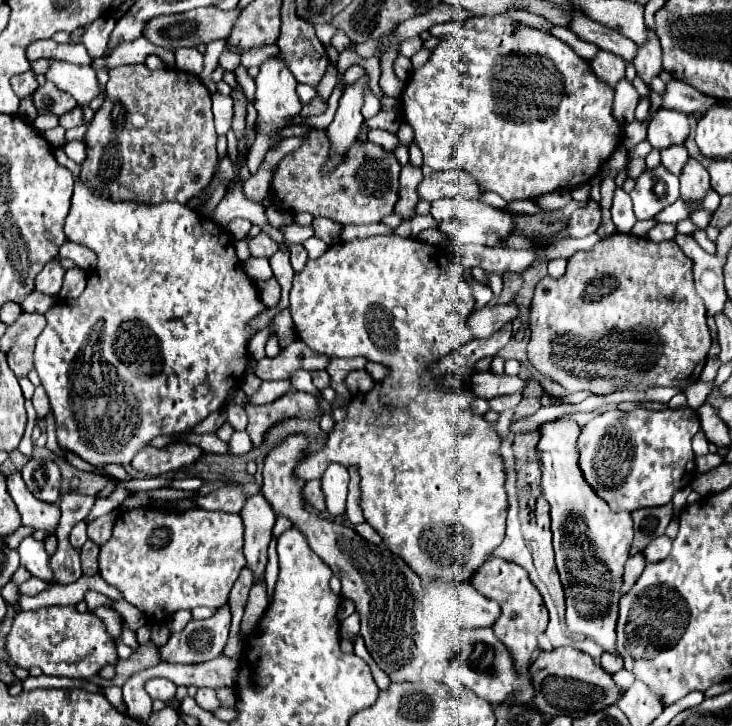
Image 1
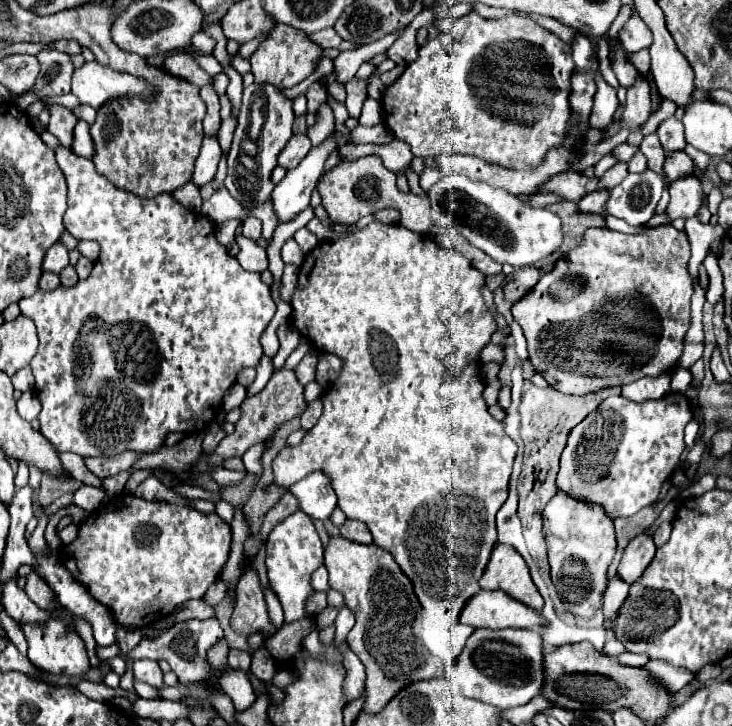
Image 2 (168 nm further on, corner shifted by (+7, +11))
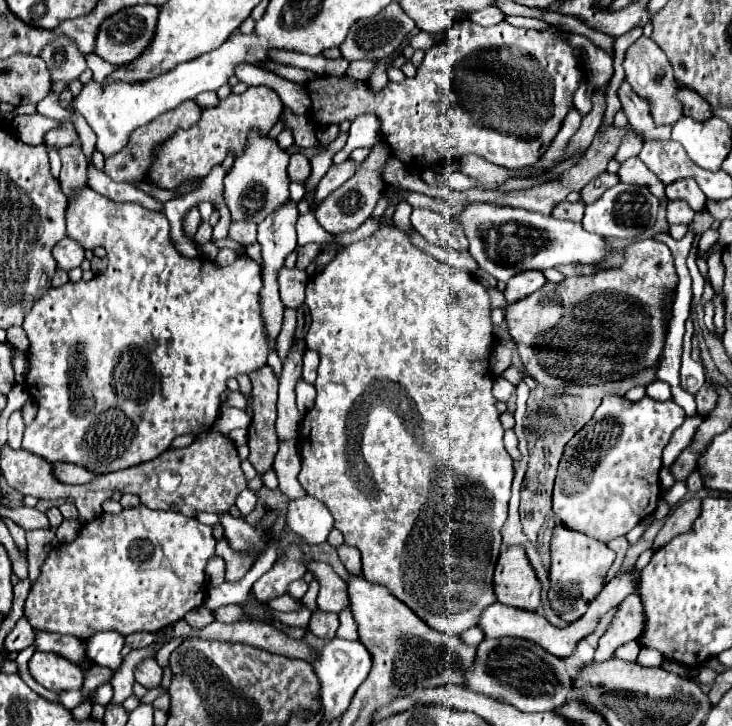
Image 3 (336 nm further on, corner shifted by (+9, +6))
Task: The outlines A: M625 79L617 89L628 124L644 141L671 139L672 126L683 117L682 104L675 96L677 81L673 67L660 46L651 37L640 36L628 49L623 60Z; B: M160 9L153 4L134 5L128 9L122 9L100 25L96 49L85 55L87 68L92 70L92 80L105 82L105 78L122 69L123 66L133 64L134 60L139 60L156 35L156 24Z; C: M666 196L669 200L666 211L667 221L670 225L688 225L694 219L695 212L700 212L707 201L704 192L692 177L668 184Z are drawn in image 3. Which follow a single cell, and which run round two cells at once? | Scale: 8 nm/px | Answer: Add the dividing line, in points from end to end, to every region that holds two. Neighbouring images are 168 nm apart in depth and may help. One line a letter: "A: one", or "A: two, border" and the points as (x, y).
A: two, border (625, 77), (648, 103), (651, 119), (658, 126), (671, 126)
B: two, border (92, 52), (95, 52), (111, 63), (122, 66)
C: two, border (669, 200), (682, 198), (694, 212)

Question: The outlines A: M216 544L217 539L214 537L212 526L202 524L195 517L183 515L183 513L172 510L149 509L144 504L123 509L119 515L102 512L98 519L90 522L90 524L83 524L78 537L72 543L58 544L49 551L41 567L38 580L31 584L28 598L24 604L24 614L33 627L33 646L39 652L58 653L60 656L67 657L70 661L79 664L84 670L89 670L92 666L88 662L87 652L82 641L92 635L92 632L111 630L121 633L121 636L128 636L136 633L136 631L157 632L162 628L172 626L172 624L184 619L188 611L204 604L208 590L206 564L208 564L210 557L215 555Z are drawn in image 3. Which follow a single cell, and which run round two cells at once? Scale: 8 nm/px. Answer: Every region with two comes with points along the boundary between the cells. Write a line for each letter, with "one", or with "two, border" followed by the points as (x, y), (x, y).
A: two, border (33, 629), (39, 628), (71, 634), (82, 640)

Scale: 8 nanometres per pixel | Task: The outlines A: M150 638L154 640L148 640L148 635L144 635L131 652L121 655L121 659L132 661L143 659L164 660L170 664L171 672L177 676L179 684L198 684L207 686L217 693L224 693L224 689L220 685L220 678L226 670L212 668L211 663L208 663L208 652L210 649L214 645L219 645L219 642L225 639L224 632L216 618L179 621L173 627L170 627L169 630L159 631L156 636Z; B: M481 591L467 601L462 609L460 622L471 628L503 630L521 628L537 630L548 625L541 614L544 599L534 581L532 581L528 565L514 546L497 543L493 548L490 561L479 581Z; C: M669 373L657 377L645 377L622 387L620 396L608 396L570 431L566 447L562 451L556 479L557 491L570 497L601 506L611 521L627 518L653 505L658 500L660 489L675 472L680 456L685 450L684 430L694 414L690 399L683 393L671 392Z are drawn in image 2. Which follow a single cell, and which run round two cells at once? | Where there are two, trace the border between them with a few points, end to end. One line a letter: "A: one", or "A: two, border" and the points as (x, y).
A: one
B: two, border (481, 590), (497, 589), (504, 591), (514, 599), (526, 603), (540, 612)
C: two, border (670, 392), (653, 399), (650, 398), (638, 402), (621, 395)

